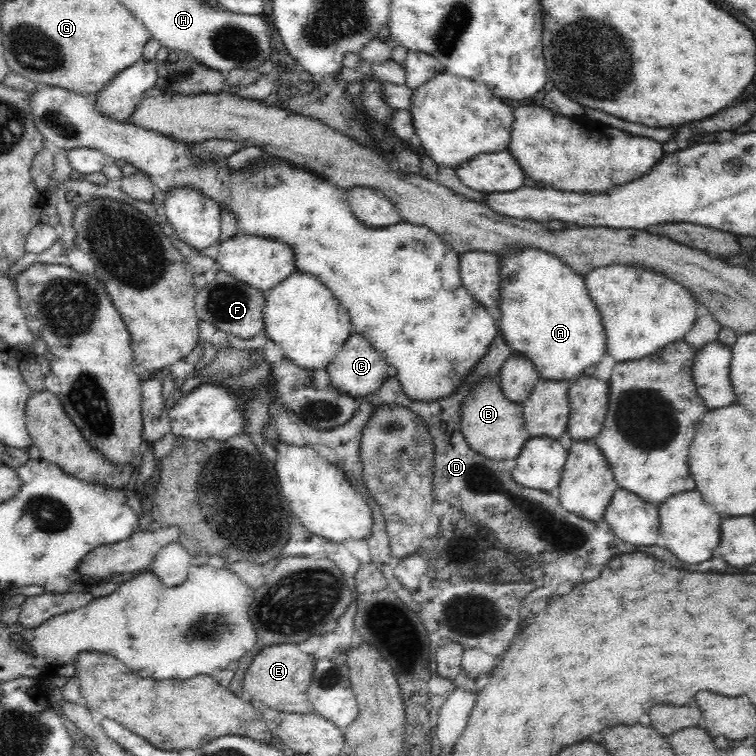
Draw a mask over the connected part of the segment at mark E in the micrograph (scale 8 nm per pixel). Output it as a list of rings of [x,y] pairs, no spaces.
[[[277,644],[262,650],[247,668],[243,682],[245,696],[252,701],[258,700],[279,713],[310,714],[313,706],[308,700],[309,689],[315,661],[313,655],[306,654],[296,644]]]

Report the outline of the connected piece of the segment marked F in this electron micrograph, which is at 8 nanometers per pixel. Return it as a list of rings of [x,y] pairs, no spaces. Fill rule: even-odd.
[[[218,271],[214,281],[206,288],[198,290],[195,296],[195,309],[199,320],[213,324],[217,330],[228,336],[240,339],[251,339],[264,331],[263,310],[265,307],[264,294],[224,271]]]

